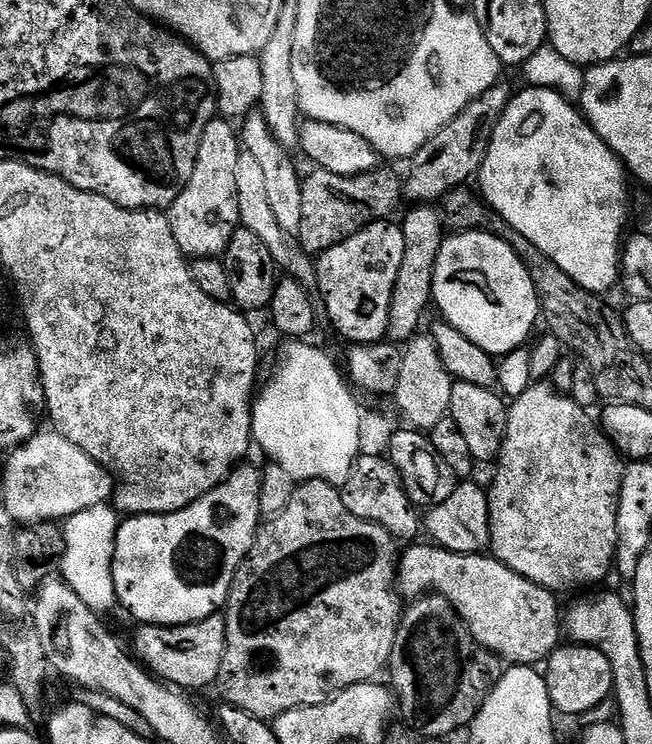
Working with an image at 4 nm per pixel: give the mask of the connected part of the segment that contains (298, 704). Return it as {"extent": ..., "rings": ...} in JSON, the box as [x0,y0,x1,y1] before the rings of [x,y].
{"extent":[215,480,402,722],"rings":[[[305,480],[297,483],[292,489],[286,508],[276,516],[265,519],[261,523],[254,542],[246,554],[246,558],[238,566],[234,574],[234,582],[230,586],[228,603],[222,615],[226,626],[226,650],[222,654],[222,670],[218,670],[215,687],[220,688],[220,700],[225,704],[233,704],[238,710],[246,710],[246,714],[254,714],[254,718],[274,722],[282,714],[295,708],[318,706],[331,700],[336,693],[346,690],[355,684],[366,684],[377,679],[380,671],[389,667],[394,650],[394,638],[398,634],[398,626],[402,615],[402,596],[398,588],[398,541],[382,526],[374,522],[366,522],[362,518],[354,518],[350,510],[346,510],[346,502],[342,502],[337,485],[327,484],[321,480]]]}

